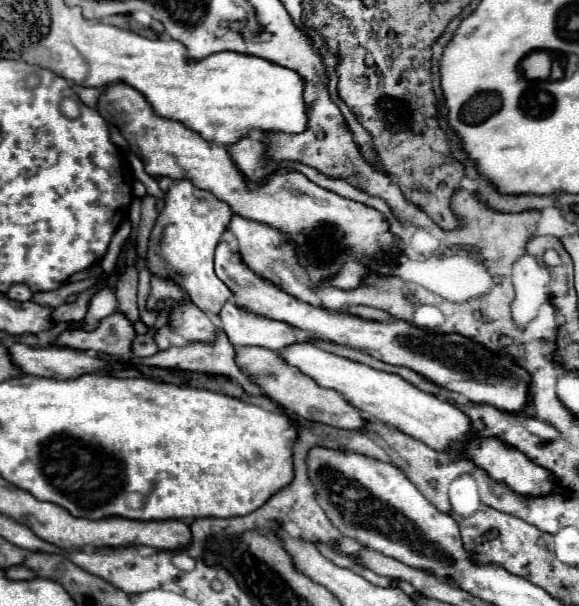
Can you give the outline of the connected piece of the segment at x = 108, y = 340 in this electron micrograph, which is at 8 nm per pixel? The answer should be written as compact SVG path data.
M115 310L111 316L103 318L95 330L65 330L59 334L57 342L73 350L85 348L113 358L129 358L133 338L133 324L129 318L125 318L125 314Z

